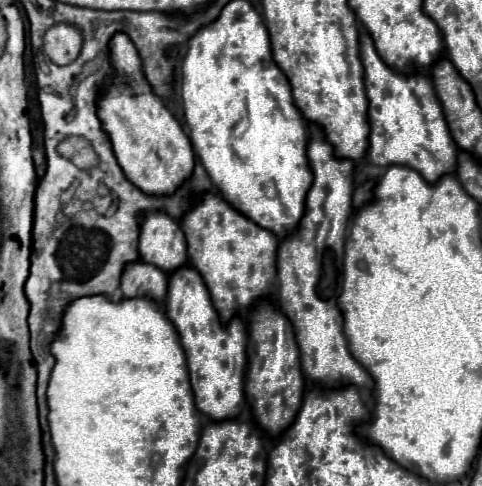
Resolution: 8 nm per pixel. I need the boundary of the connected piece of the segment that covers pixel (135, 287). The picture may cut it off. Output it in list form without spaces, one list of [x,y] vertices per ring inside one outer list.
[[[142,260],[128,262],[120,278],[120,288],[126,298],[150,296],[162,302],[166,296],[166,272]]]

